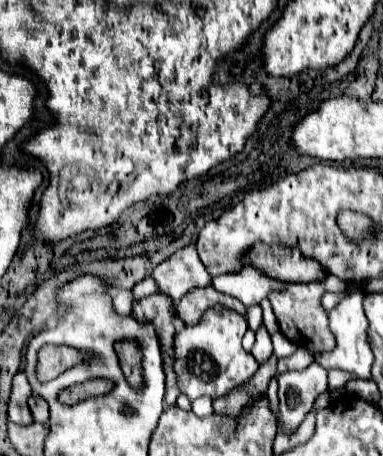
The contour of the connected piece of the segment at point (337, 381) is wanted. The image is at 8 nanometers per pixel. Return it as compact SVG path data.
M339 369L328 370L328 386L330 388L342 389L351 378L352 376L348 372Z

